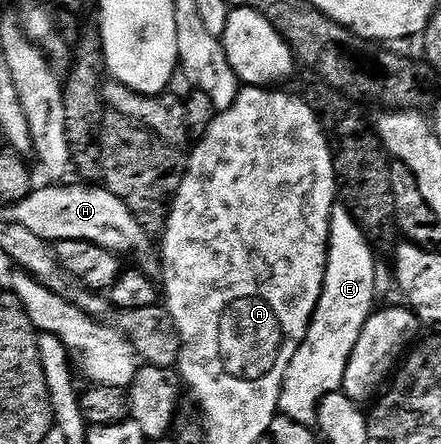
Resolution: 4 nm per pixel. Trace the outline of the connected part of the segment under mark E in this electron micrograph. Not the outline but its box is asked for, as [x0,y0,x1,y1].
[281,204,377,427]

